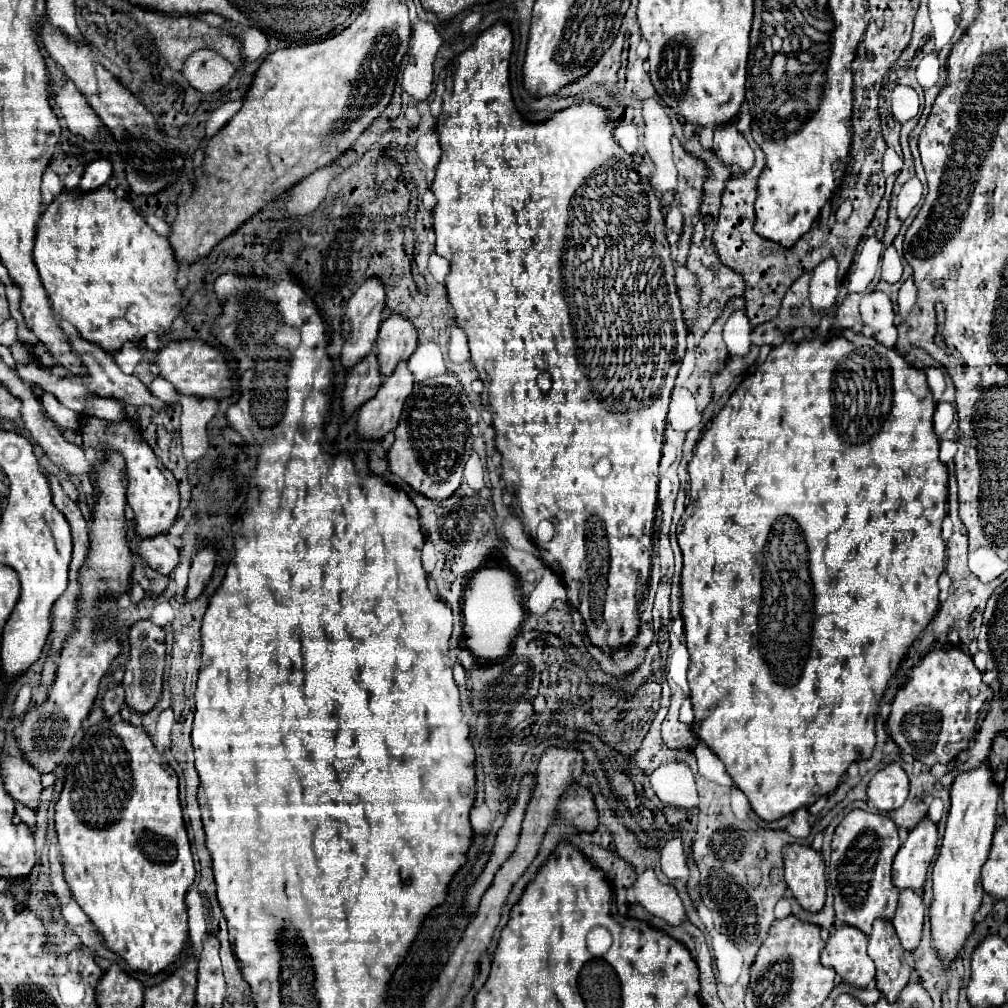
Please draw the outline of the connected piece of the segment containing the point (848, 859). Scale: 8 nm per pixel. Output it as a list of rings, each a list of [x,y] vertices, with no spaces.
[[[854,809],[836,827],[832,839],[832,863],[828,883],[834,893],[834,911],[840,925],[852,925],[870,935],[876,919],[892,919],[898,905],[898,889],[890,879],[892,861],[900,849],[898,827],[886,815]]]

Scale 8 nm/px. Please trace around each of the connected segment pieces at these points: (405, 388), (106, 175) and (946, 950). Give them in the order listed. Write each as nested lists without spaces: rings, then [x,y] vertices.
[[[400,363],[396,371],[384,379],[376,397],[370,399],[360,411],[356,421],[356,433],[362,439],[380,441],[390,431],[396,429],[406,397],[412,393],[414,377],[406,367],[408,363]]]
[[[96,159],[96,161],[92,161],[86,167],[86,171],[82,175],[82,181],[80,181],[76,191],[78,193],[88,193],[92,189],[98,189],[98,187],[102,187],[110,179],[110,175],[112,175],[110,161],[108,159]]]
[[[982,763],[974,771],[962,773],[950,789],[950,799],[952,807],[946,821],[946,833],[932,869],[934,897],[930,905],[932,943],[942,967],[950,967],[964,949],[970,933],[974,931],[974,915],[978,913],[984,895],[980,885],[980,869],[992,845],[996,803],[1000,799],[1000,789],[992,781],[992,769],[988,763]]]

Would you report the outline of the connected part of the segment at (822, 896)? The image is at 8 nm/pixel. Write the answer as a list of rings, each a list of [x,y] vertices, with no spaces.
[[[784,847],[786,883],[794,899],[810,913],[818,913],[826,901],[826,877],[822,855],[812,847]]]

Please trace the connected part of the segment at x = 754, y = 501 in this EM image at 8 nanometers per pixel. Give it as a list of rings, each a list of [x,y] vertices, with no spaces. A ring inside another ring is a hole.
[[[838,335],[838,337],[812,337],[812,339],[804,339],[800,343],[792,343],[790,339],[786,339],[780,347],[774,347],[768,355],[768,359],[758,367],[758,371],[750,377],[744,379],[744,383],[730,395],[728,403],[724,405],[724,409],[714,417],[710,429],[706,429],[706,433],[702,435],[700,443],[696,445],[694,453],[692,453],[692,461],[688,463],[688,473],[690,473],[690,493],[688,493],[688,503],[686,503],[686,511],[682,515],[682,519],[676,525],[676,539],[678,545],[682,549],[682,559],[684,559],[684,567],[682,567],[682,579],[680,579],[680,591],[682,591],[682,621],[684,621],[684,629],[686,629],[686,647],[690,653],[690,667],[688,667],[688,683],[690,683],[690,699],[692,699],[692,709],[696,713],[696,721],[692,725],[694,735],[708,745],[708,749],[712,749],[718,759],[724,763],[726,773],[732,777],[734,785],[748,797],[754,813],[764,819],[764,821],[776,821],[780,817],[786,817],[794,811],[798,811],[800,807],[810,807],[816,803],[818,797],[832,793],[838,785],[842,775],[848,771],[848,767],[860,759],[868,759],[872,755],[874,743],[876,743],[876,733],[874,733],[874,717],[878,711],[878,703],[884,695],[884,689],[890,681],[890,677],[898,671],[902,659],[906,657],[908,649],[912,647],[912,643],[920,637],[920,633],[926,629],[926,625],[930,623],[930,619],[934,617],[934,613],[938,611],[938,577],[944,571],[944,541],[942,541],[942,521],[946,517],[946,485],[948,485],[948,467],[938,459],[938,437],[932,429],[932,413],[936,409],[936,403],[932,399],[932,391],[928,387],[926,375],[922,369],[914,369],[910,367],[904,357],[896,351],[896,349],[888,349],[882,347],[876,339],[866,339],[866,337],[858,337],[858,345],[848,341],[846,337]],[[706,709],[712,709],[710,717],[704,717],[702,713]]]

